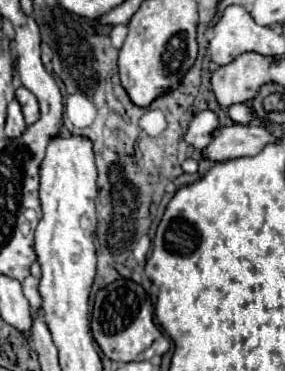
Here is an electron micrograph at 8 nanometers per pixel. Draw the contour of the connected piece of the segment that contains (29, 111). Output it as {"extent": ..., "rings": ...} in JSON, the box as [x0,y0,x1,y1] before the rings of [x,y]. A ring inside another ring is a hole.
{"extent":[16,85,40,125],"rings":[[[20,85],[20,87],[16,89],[16,99],[18,99],[18,103],[22,105],[22,113],[24,113],[26,125],[36,123],[36,121],[38,121],[38,117],[40,117],[36,97],[34,97],[26,87],[22,87],[22,85]]]}

